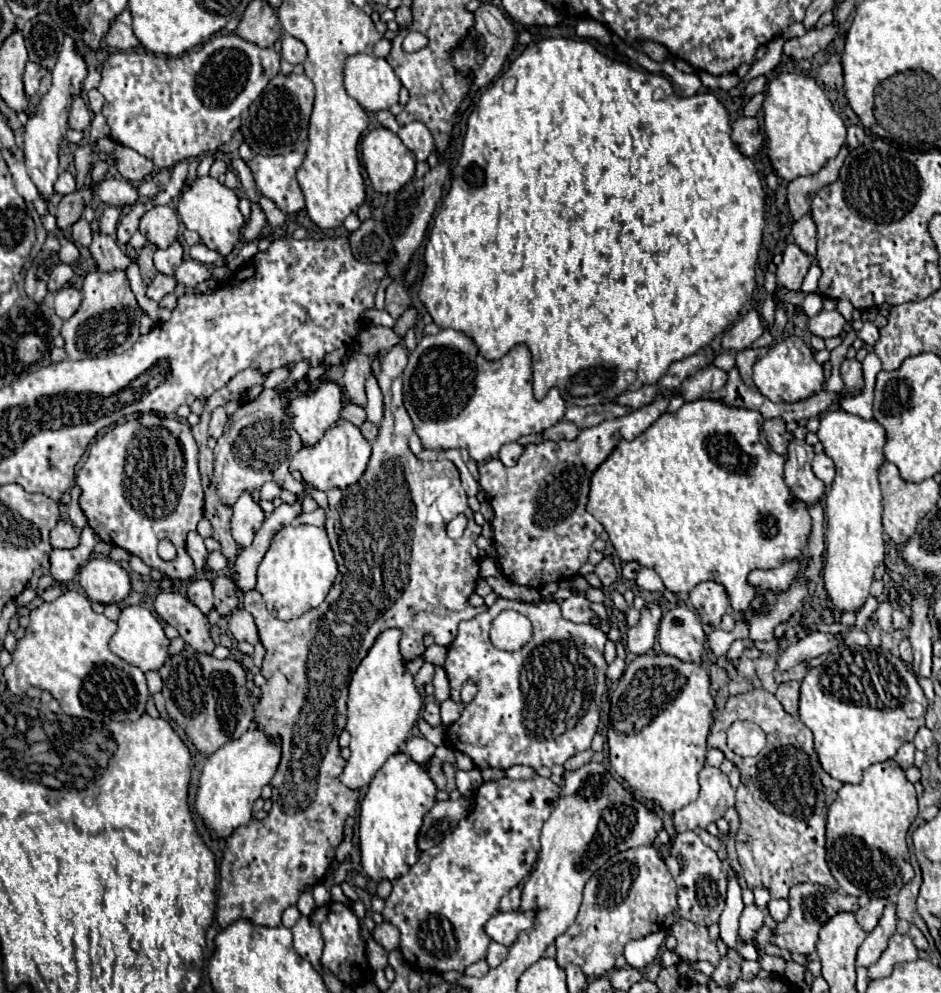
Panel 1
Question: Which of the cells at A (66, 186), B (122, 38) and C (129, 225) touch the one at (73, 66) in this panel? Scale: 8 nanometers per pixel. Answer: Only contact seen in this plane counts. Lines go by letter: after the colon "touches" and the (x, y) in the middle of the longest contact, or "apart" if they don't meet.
A: touches (55, 181)
B: apart
C: apart

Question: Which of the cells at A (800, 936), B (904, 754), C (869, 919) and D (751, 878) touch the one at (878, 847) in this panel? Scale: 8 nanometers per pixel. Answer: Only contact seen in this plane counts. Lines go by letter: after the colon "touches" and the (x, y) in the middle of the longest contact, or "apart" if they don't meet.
A: touches (850, 895)
B: touches (898, 764)
C: touches (878, 897)
D: touches (825, 841)

